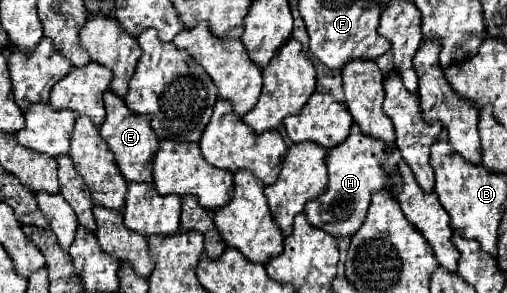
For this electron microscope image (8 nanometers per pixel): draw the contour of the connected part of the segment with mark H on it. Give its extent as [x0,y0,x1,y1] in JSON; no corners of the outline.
[305,124,387,236]

